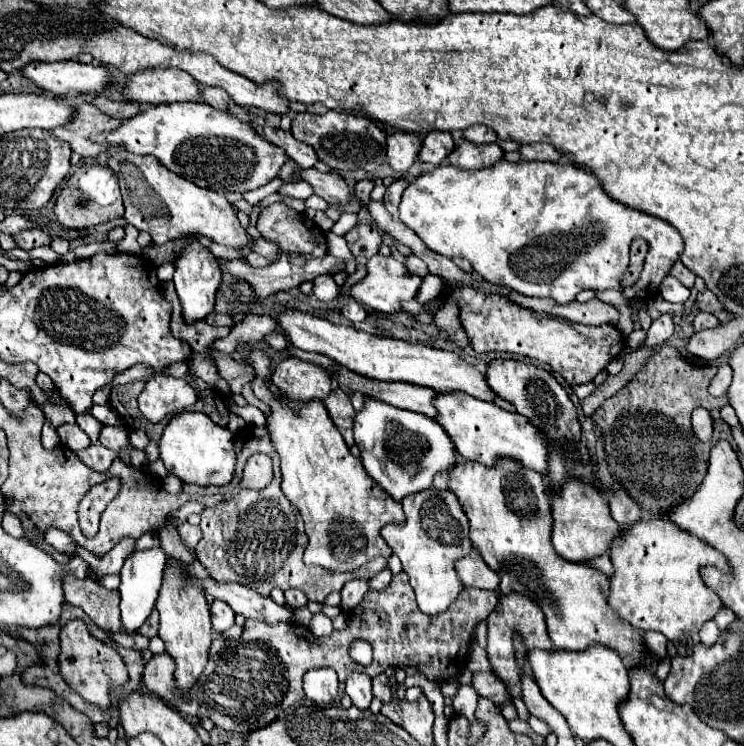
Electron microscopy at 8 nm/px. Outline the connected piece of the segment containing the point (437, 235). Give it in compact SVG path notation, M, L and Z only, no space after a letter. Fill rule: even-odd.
M500 160L498 164L490 166L490 168L482 168L482 170L462 170L462 168L454 168L450 164L442 164L438 168L434 168L432 172L428 174L422 174L418 176L414 182L408 184L408 188L404 190L402 194L402 202L400 202L400 220L410 228L414 230L422 242L432 250L432 252L438 252L442 256L448 256L448 258L466 258L472 268L488 282L492 284L498 284L498 286L508 286L520 294L526 294L526 296L538 296L538 298L552 298L556 300L558 304L568 304L576 298L576 294L580 290L624 290L624 296L626 298L634 298L634 300L652 300L658 296L658 286L660 282L670 274L670 268L674 266L674 262L680 258L682 254L682 248L684 248L684 242L682 242L682 236L678 234L678 230L668 224L666 220L662 218L656 218L656 216L650 216L642 210L634 210L634 208L628 208L626 204L616 204L614 198L606 196L600 180L596 180L594 174L578 168L578 166L572 166L572 164L560 164L560 162L508 162L508 160ZM634 238L644 238L648 242L648 254L646 254L646 262L644 262L644 270L638 278L638 282L632 286L632 288L620 288L620 280L628 268L628 252L630 252L630 242Z

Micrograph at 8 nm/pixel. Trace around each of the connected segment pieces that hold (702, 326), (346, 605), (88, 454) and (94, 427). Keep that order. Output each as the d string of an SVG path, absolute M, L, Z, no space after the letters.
M698 312L694 316L694 322L692 322L692 328L694 332L700 332L700 330L706 330L706 328L714 328L716 324L720 324L712 314L706 314L706 312Z
M352 580L352 582L348 582L340 590L340 596L342 596L340 606L342 606L342 610L344 612L352 612L362 602L366 590L368 590L368 582L366 580Z
M100 442L92 444L92 448L82 450L82 452L78 452L77 455L88 468L92 468L92 470L96 470L96 472L106 472L106 470L110 468L110 464L114 462L114 458L118 456L118 454L114 454L112 450L106 450Z
M78 414L78 416L76 416L76 424L90 436L92 442L98 440L98 436L100 436L100 428L104 426L102 422L98 422L98 420L96 420L94 416L90 416L90 414Z

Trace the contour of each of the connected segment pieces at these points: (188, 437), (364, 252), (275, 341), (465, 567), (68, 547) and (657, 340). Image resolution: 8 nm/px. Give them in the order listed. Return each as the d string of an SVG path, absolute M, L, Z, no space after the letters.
M182 412L170 420L160 438L160 458L170 474L198 486L224 486L232 480L236 468L232 432L214 424L202 412Z
M356 224L344 234L354 256L372 258L378 252L378 230L372 224Z
M274 330L274 332L266 334L264 342L268 342L268 344L270 344L274 350L284 350L284 348L288 346L288 342L286 342L286 338L284 338L282 330Z
M472 550L464 560L456 562L456 572L464 586L482 588L482 590L498 590L500 578L488 568L488 564L478 556L478 550Z
M50 528L48 532L46 532L46 536L44 536L44 540L54 548L54 550L58 550L60 554L66 554L66 556L76 556L76 542L74 542L74 538L72 536L68 536L66 532L62 532L62 530L58 530L58 528Z
M662 314L658 320L652 322L644 346L648 346L648 348L652 348L652 346L662 346L672 334L674 334L672 316L670 316L670 314Z

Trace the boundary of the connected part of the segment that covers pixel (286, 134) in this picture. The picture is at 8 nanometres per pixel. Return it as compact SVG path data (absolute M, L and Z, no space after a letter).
M266 126L264 134L266 134L266 138L272 144L280 146L288 154L288 158L292 158L300 168L312 168L318 162L318 156L314 152L314 148L310 148L304 142L298 142L290 134L290 131L284 131L282 128L274 128L274 126Z

